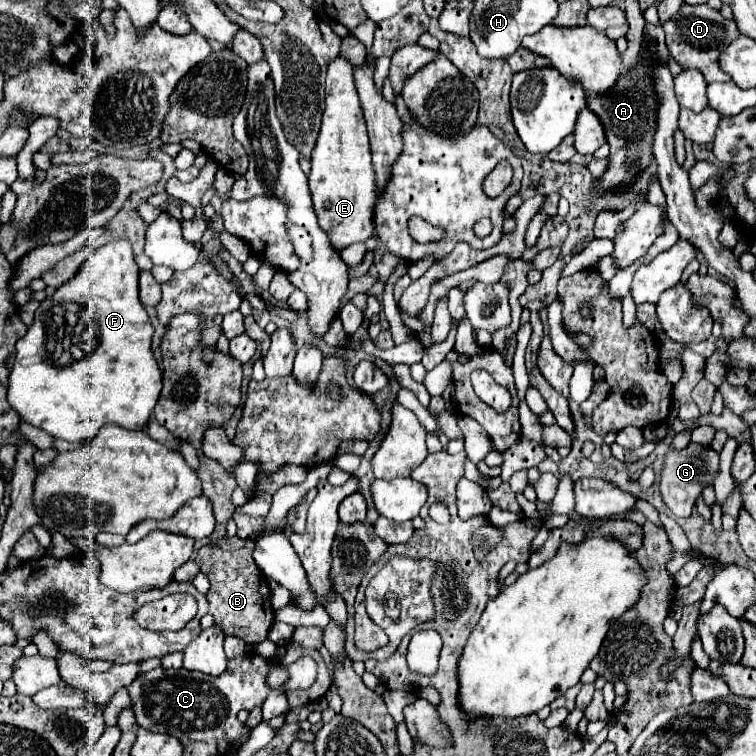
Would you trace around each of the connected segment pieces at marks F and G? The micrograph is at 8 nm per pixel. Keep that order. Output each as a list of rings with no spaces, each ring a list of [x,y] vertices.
[[[113,239],[99,247],[91,255],[91,261],[87,259],[83,267],[79,267],[79,273],[51,295],[51,305],[47,305],[47,299],[41,301],[33,325],[27,335],[17,341],[17,357],[9,377],[7,399],[21,421],[65,441],[93,439],[107,423],[135,431],[147,427],[163,389],[163,377],[151,351],[153,325],[139,301],[137,279],[139,267],[133,259],[131,243],[127,239]]]
[[[689,443],[689,447],[683,451],[673,449],[667,453],[667,461],[663,467],[659,489],[661,489],[661,497],[663,497],[665,505],[673,511],[675,517],[689,517],[691,515],[695,501],[703,491],[703,485],[713,481],[717,467],[719,467],[719,455],[713,449],[701,447],[697,443]]]

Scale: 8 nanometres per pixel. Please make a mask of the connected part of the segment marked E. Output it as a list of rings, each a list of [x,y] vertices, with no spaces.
[[[337,57],[329,63],[327,71],[327,97],[325,97],[325,111],[321,119],[321,131],[315,141],[315,147],[311,151],[311,173],[309,179],[309,191],[313,209],[319,221],[319,227],[327,233],[331,247],[341,253],[345,247],[353,243],[365,243],[373,235],[373,203],[375,203],[375,171],[371,163],[371,151],[369,151],[369,137],[367,127],[363,119],[363,109],[359,103],[359,95],[353,83],[353,65],[345,61],[343,57]]]

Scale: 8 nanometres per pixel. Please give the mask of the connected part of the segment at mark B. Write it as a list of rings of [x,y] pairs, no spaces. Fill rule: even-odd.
[[[241,537],[221,539],[221,541],[211,541],[203,545],[195,557],[195,563],[197,565],[201,563],[199,565],[201,573],[205,573],[211,581],[207,601],[209,601],[209,613],[213,615],[215,625],[221,627],[225,635],[235,635],[249,645],[257,645],[267,639],[267,633],[275,617],[271,607],[271,593],[261,593],[261,589],[265,587],[265,579],[261,571],[257,569],[251,553],[253,553],[251,539],[241,539]],[[243,573],[245,573],[245,579],[243,579]],[[247,623],[251,623],[249,637],[247,633],[243,633],[243,629],[247,629]]]

